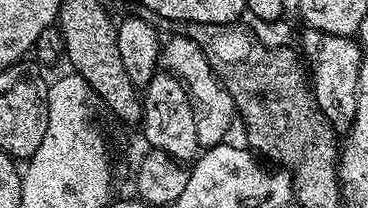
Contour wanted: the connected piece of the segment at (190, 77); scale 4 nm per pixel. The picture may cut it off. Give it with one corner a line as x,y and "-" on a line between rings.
174,36
167,44
165,41
160,48
161,67
175,76
190,96
190,105
196,118
196,138
203,149
215,148
223,143
227,139
226,131
229,130
230,123
234,118
236,120
233,98
229,91
224,90
223,81
218,81
211,57
207,53
206,56
202,53
201,46
186,36

